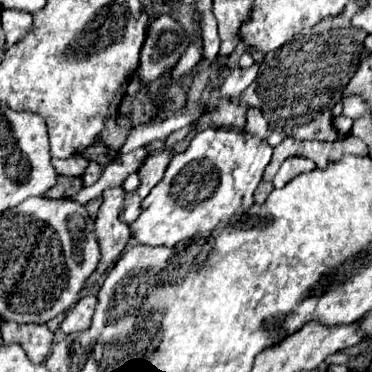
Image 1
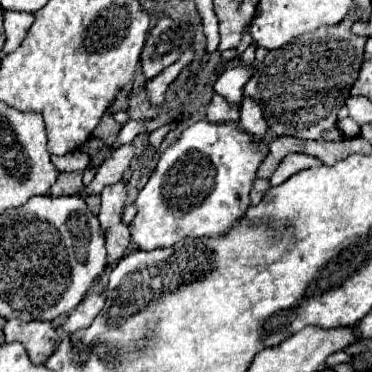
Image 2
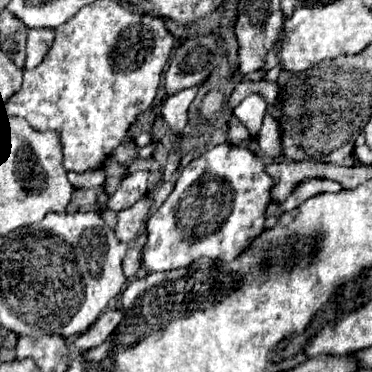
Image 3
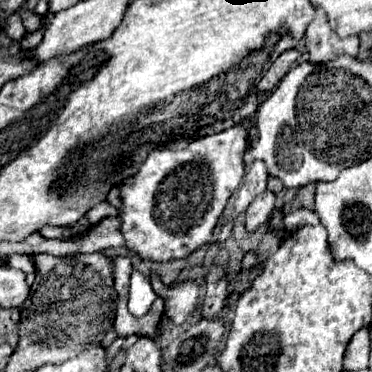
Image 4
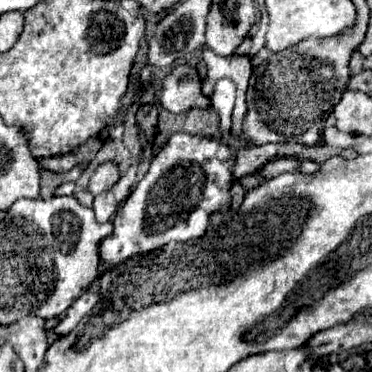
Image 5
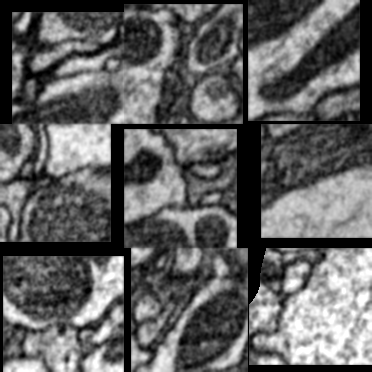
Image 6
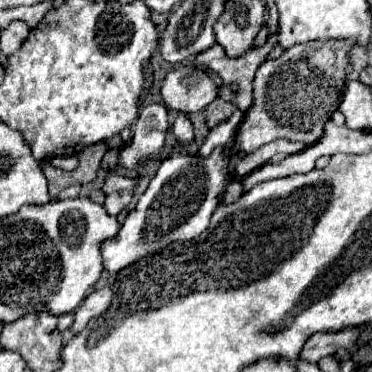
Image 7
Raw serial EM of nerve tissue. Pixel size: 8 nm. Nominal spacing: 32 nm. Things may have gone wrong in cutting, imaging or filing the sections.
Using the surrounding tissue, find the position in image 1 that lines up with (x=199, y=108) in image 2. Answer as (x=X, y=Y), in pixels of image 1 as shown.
(x=205, y=116)

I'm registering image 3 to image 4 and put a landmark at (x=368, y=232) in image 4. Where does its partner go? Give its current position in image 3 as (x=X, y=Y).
(x=17, y=160)

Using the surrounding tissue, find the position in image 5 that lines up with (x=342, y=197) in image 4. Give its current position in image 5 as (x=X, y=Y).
(x=12, y=180)

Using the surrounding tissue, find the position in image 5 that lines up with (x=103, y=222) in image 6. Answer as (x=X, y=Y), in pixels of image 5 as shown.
(x=327, y=94)

